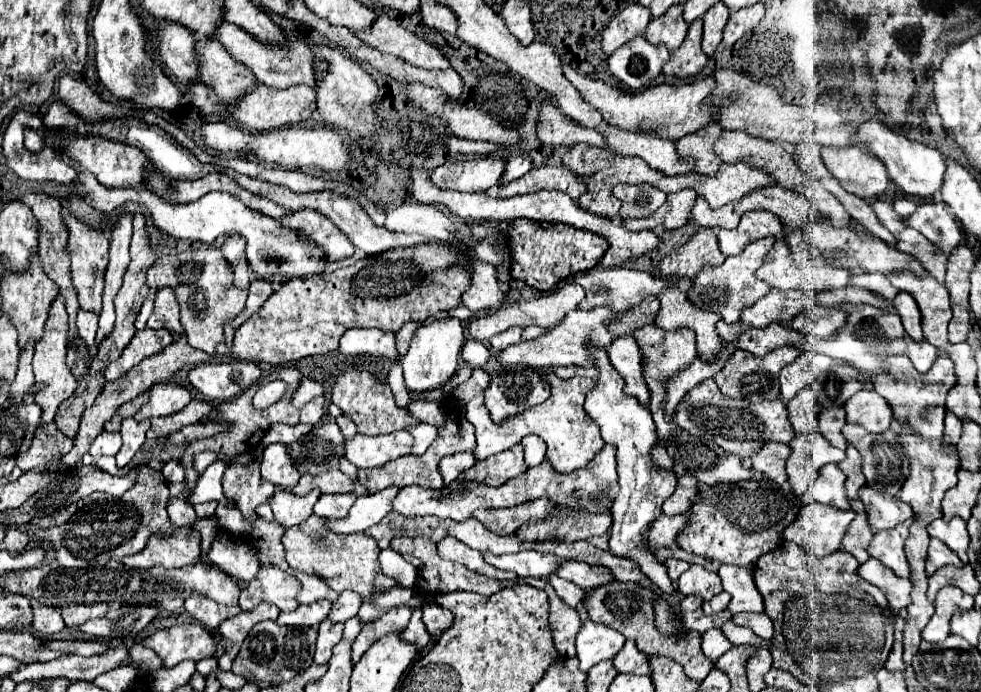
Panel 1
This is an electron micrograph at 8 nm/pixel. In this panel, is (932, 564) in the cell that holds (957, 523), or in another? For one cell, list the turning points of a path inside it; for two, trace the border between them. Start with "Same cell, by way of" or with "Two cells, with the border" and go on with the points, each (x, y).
Two cells, with the border (930, 538), (937, 538), (945, 543), (951, 551), (954, 551), (954, 554), (957, 554), (957, 557), (964, 564)

